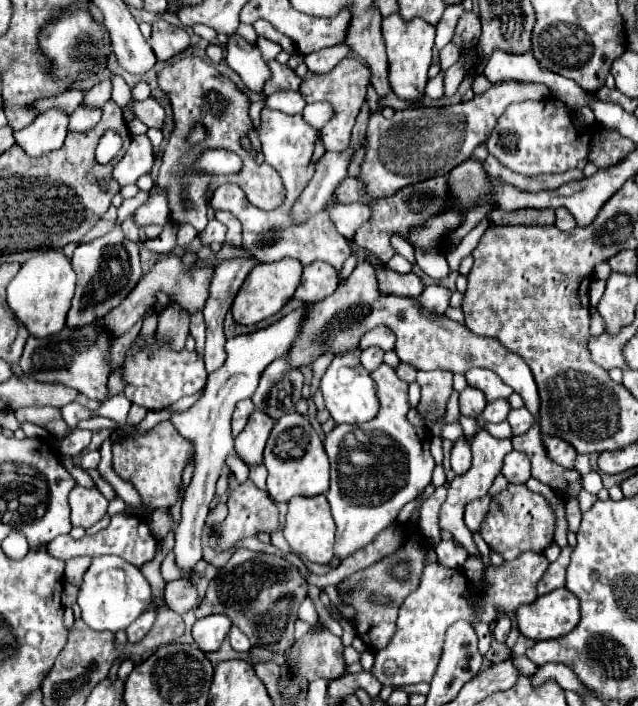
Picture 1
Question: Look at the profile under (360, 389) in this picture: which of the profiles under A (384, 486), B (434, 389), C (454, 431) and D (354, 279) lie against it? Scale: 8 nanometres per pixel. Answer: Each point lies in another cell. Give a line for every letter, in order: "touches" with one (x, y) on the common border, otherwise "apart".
A: touches (378, 409)
B: apart
C: apart
D: touches (346, 353)

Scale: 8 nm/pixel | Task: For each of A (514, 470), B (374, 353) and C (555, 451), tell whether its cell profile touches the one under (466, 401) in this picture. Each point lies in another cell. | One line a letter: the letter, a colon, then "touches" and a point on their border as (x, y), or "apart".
A: apart
B: apart
C: apart

